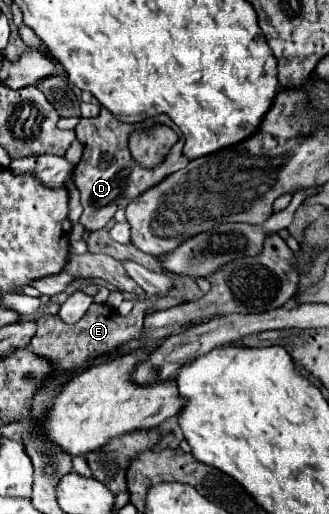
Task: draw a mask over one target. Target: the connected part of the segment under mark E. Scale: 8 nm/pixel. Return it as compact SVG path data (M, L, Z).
M156 296L156 298L142 298L134 302L134 308L128 316L120 316L112 306L106 304L92 304L88 308L88 312L76 322L76 324L66 324L58 314L54 316L40 316L36 320L36 336L32 338L30 346L34 348L34 352L38 352L40 356L58 362L58 374L68 374L70 370L78 370L80 364L84 364L84 360L88 356L102 356L108 354L112 350L116 350L118 346L126 344L128 340L140 338L142 332L142 320L146 316L146 312L150 308L154 310L166 310L172 306L182 304L182 298L172 298L172 296Z

